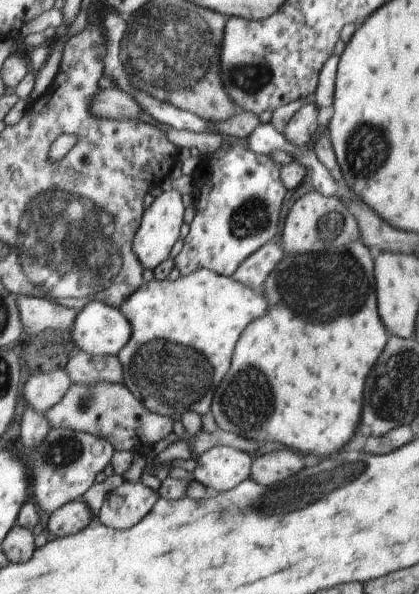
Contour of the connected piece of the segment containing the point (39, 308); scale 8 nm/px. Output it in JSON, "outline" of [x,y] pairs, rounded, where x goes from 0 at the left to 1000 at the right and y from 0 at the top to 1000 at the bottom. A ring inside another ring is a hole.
{"outline":[[[43,498],[60,557],[88,564],[103,556],[165,556],[184,524],[146,515],[119,500]]]}

